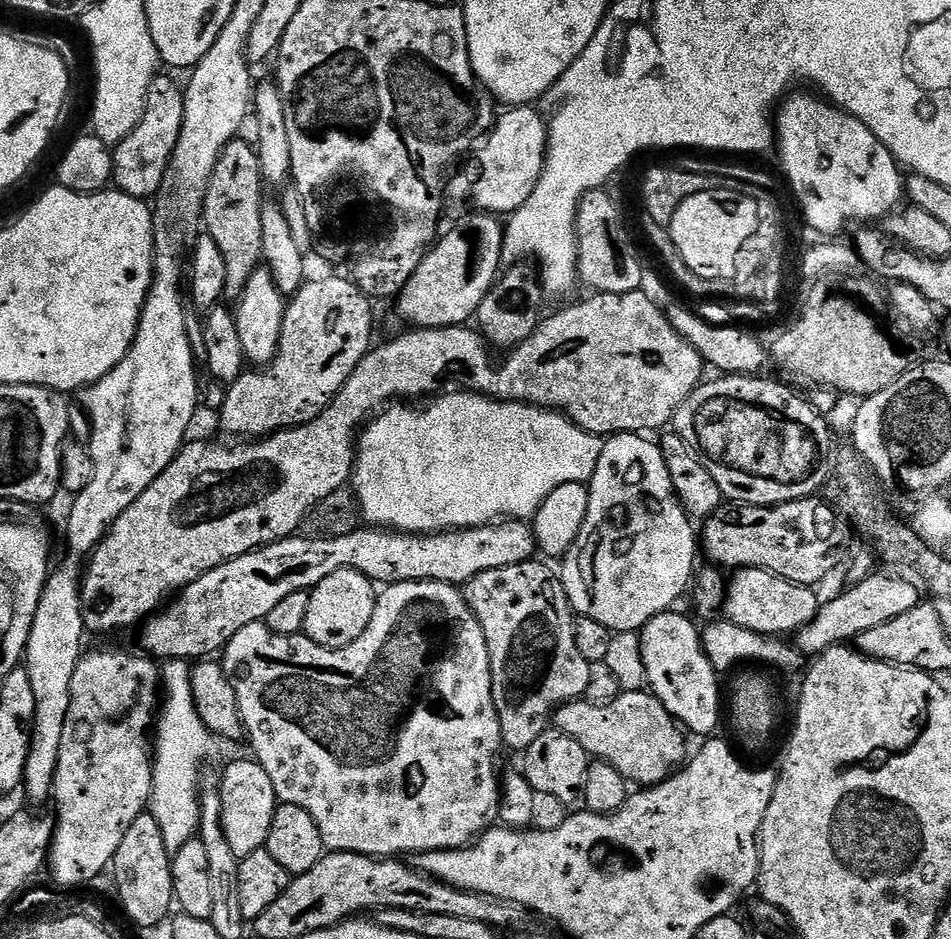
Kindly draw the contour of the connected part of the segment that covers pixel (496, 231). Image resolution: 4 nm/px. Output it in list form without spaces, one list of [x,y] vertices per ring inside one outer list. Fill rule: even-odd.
[[[475,215],[450,229],[445,236],[443,233],[433,243],[395,301],[401,318],[413,329],[467,325],[475,317],[478,306],[482,306],[482,298],[486,298],[501,275],[505,225],[501,221],[499,224],[495,215]]]

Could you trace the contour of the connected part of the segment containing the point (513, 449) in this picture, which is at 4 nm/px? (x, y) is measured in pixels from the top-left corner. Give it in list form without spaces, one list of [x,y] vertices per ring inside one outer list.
[[[462,391],[437,395],[425,404],[428,404],[425,408],[416,408],[420,406],[393,403],[359,433],[354,491],[363,519],[369,525],[398,532],[431,534],[458,528],[481,528],[501,518],[524,522],[536,515],[542,502],[554,494],[558,486],[591,481],[604,449],[601,437],[591,436],[563,412],[537,408],[535,404],[491,400],[489,396]]]

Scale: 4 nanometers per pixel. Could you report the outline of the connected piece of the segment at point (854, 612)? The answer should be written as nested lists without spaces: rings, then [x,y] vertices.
[[[878,572],[863,577],[849,592],[834,597],[829,604],[827,601],[818,615],[806,627],[795,633],[795,647],[799,648],[805,657],[815,658],[827,648],[855,641],[864,631],[874,630],[874,626],[882,626],[882,622],[890,622],[898,618],[898,614],[906,614],[906,610],[921,603],[922,596],[919,590],[906,577]]]

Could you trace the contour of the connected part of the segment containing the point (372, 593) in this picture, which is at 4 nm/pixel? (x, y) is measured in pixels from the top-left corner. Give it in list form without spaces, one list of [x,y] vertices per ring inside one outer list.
[[[349,568],[330,574],[330,578],[322,578],[322,582],[318,582],[315,588],[308,592],[310,606],[306,609],[303,635],[310,637],[323,648],[350,646],[364,633],[366,626],[370,626],[377,595],[373,581],[361,572]]]

